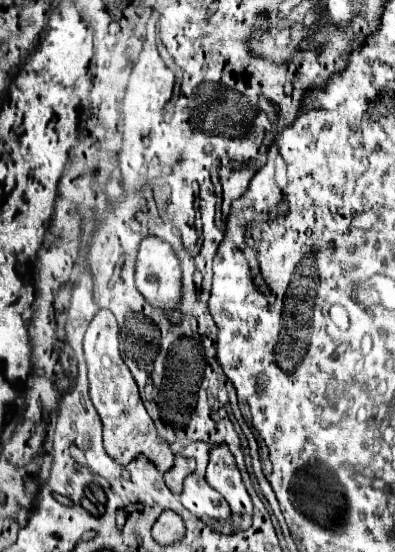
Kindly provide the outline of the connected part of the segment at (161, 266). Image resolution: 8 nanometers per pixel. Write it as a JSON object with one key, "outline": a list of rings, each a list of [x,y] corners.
{"outline":[[[150,236],[140,244],[138,250],[138,264],[136,264],[136,288],[142,292],[142,296],[154,306],[160,308],[168,314],[168,318],[172,322],[180,322],[180,316],[174,312],[174,308],[178,306],[178,298],[180,298],[180,288],[182,288],[182,272],[180,272],[180,264],[176,254],[172,252],[170,244],[166,244],[164,240]]]}

